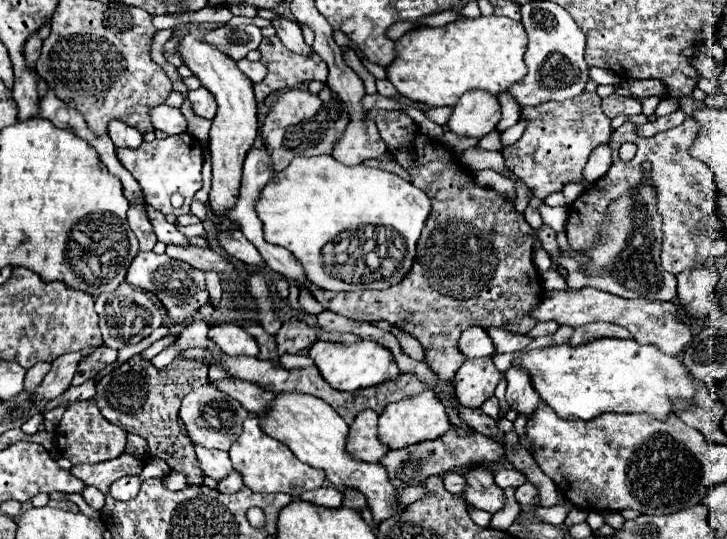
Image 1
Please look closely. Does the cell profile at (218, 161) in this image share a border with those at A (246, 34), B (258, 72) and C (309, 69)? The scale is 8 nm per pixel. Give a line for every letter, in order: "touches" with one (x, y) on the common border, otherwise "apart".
A: touches (217, 48)
B: touches (243, 73)
C: touches (253, 93)

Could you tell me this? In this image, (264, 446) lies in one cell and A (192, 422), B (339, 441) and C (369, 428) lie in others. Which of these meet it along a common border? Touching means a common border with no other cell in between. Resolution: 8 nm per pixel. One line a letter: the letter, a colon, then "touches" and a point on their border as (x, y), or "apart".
A: touches (240, 432)
B: touches (289, 449)
C: apart

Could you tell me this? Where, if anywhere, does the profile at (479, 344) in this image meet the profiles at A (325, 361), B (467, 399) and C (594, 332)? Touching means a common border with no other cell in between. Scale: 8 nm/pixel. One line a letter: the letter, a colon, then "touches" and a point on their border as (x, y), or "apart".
A: apart
B: touches (478, 357)
C: apart

